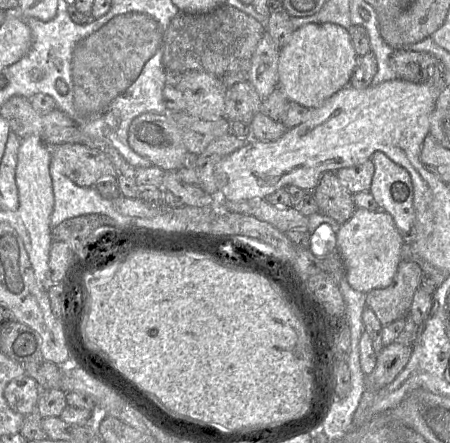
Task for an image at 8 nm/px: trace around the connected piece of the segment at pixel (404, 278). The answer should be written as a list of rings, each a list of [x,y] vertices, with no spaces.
[[[402,260],[388,287],[366,293],[366,307],[374,312],[382,326],[407,317],[421,281],[422,269],[419,264],[416,261]]]

